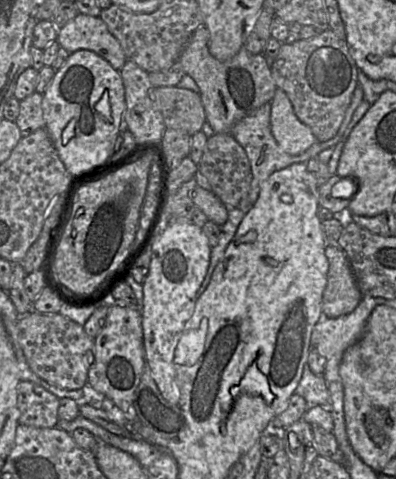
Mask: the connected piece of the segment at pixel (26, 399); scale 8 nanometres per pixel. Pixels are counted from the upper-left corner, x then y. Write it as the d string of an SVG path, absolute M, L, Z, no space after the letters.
M19 382L17 404L20 425L54 428L59 421L59 399L35 383Z

